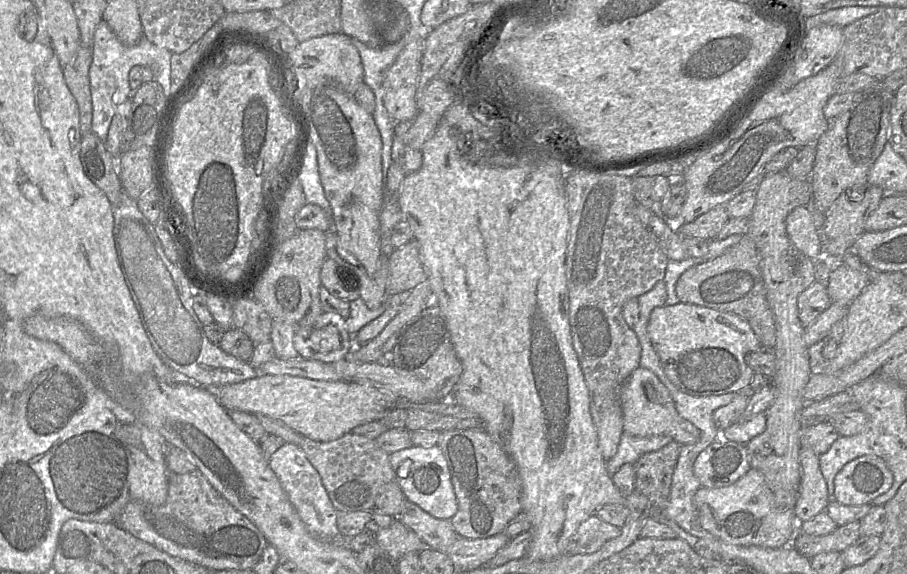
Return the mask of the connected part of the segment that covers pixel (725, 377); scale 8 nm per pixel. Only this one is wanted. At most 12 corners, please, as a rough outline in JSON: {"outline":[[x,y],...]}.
{"outline":[[679,302],[647,332],[683,392],[748,391],[742,317]]}

